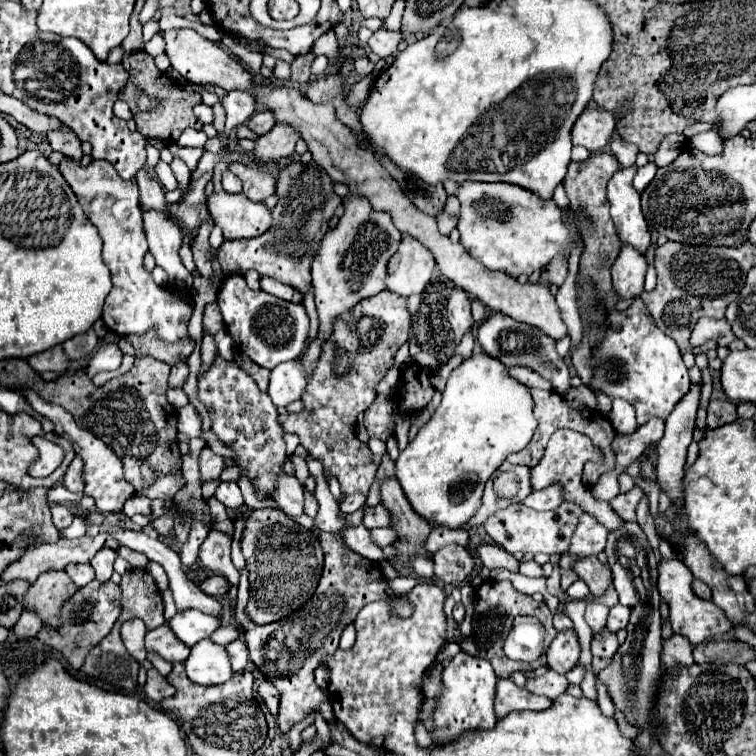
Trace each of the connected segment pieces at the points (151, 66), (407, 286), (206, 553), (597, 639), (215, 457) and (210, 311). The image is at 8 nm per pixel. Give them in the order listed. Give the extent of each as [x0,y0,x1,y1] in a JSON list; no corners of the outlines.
[[119,52,201,140],[387,236,435,296],[199,530,239,586],[591,628,619,658],[199,448,225,482],[203,302,224,334]]

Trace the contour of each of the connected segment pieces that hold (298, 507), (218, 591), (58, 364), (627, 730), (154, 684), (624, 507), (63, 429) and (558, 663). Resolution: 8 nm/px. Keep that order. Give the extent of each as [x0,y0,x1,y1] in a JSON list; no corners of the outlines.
[[273,470,303,516],[199,576,231,598],[27,346,69,374],[615,710,641,738],[143,668,175,702],[611,488,643,522],[25,392,135,514],[547,630,579,674]]

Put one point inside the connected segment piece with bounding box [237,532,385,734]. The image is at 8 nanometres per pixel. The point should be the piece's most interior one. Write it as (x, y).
(287, 652)

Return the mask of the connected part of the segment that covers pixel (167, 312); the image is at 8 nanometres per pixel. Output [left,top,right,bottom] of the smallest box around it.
[59,160,193,344]

